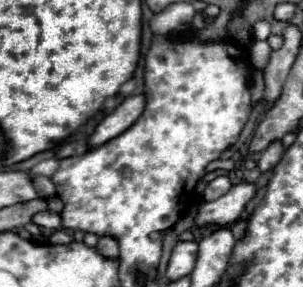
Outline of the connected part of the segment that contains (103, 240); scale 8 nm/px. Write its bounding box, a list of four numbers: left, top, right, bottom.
[98,235,118,259]

